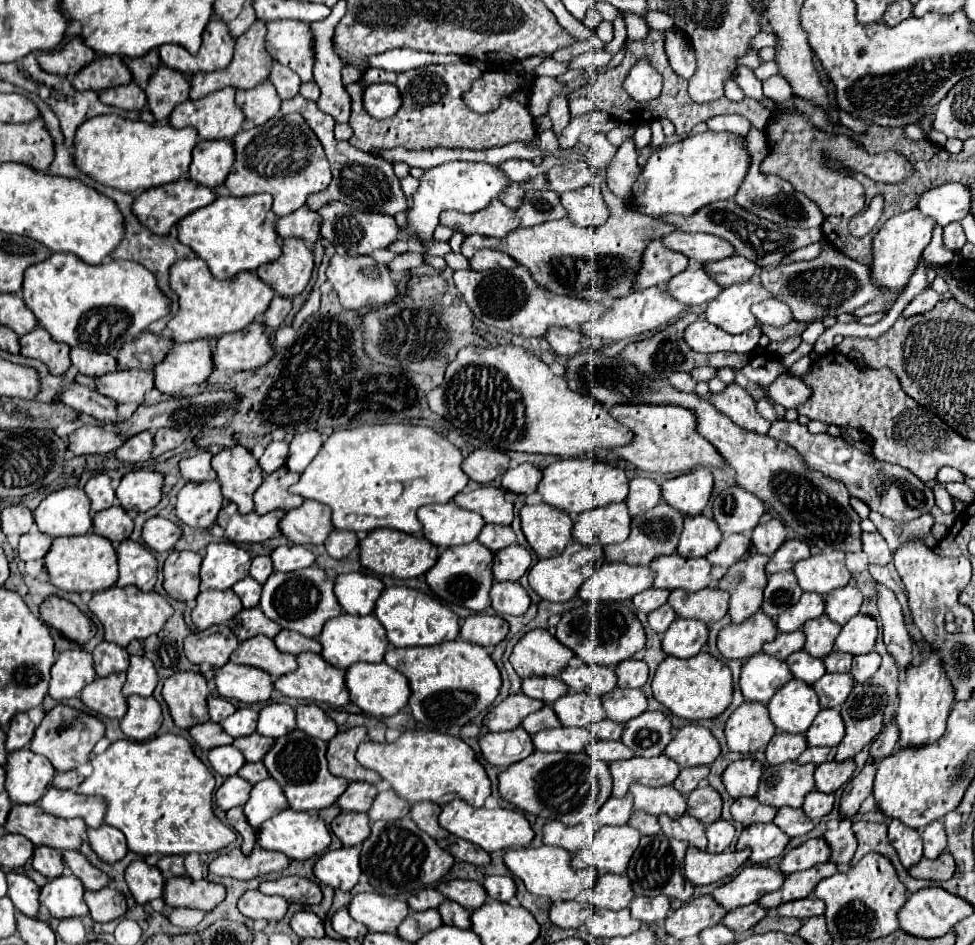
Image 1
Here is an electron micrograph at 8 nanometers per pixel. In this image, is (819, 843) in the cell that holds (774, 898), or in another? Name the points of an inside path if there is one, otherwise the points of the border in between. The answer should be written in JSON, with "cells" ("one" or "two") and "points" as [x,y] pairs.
{"cells":"two","points":[[785,876],[789,876],[790,874],[799,872],[800,870],[807,870],[808,868],[816,867],[816,864],[821,864],[822,862],[829,861]]}

